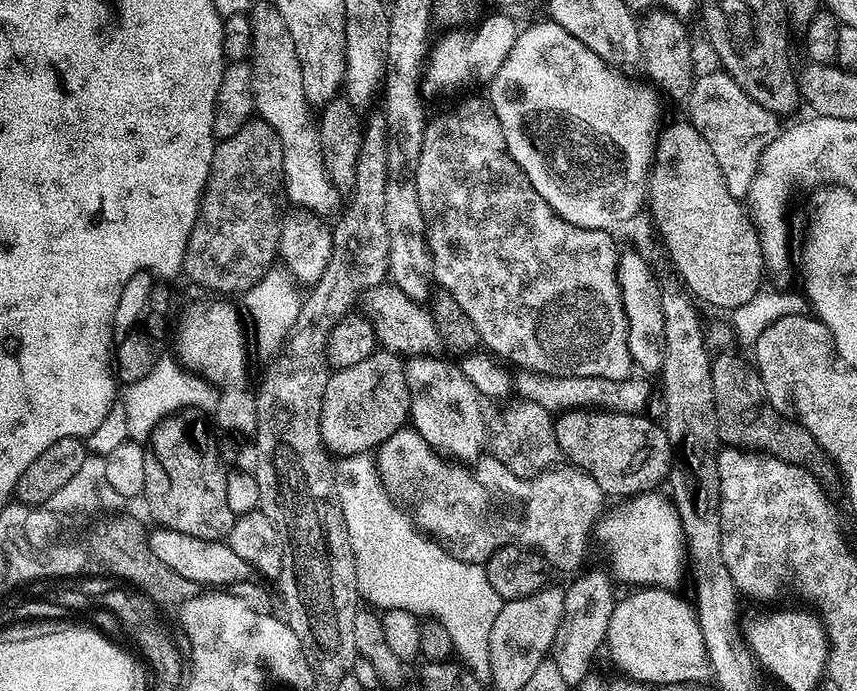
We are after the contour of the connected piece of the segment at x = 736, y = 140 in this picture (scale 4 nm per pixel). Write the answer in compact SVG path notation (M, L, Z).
M715 71L695 77L686 100L687 115L698 134L710 142L710 150L714 150L714 158L718 158L718 166L723 172L728 172L731 164L744 164L747 160L757 162L762 158L763 151L781 133L782 125L773 112L766 110L766 106L758 106L758 102L754 102L738 82L731 80L727 72Z

